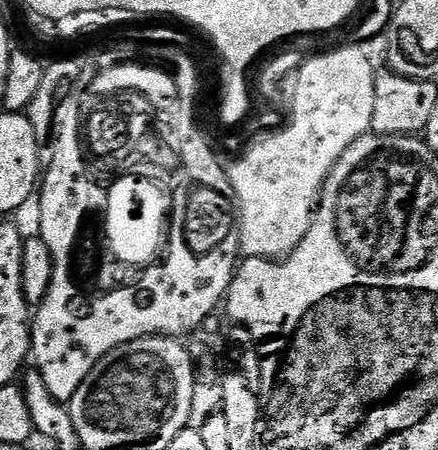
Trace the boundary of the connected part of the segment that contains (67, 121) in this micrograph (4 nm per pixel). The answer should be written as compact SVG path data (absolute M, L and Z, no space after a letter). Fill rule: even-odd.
M64 99L58 106L56 118L56 134L53 136L54 152L50 155L50 168L45 168L40 179L40 194L37 196L38 227L40 237L52 249L52 261L54 272L52 273L52 285L44 297L44 301L37 304L32 315L32 330L30 333L30 350L32 352L33 366L44 377L44 385L48 385L48 393L56 397L60 402L69 404L70 398L80 389L82 382L92 373L92 369L112 349L116 349L125 343L131 343L137 339L147 339L153 335L168 335L171 337L187 337L197 327L201 328L206 320L219 310L220 304L226 298L226 291L234 279L235 270L240 262L240 248L238 237L226 241L223 246L209 257L198 257L188 249L176 249L174 261L168 265L168 259L152 271L146 273L140 281L136 281L130 289L112 295L112 285L104 283L100 277L94 275L92 265L74 265L68 263L68 259L74 255L74 233L84 227L84 217L80 211L82 203L82 183L88 175L88 165L80 151L82 141L82 107L74 99Z

